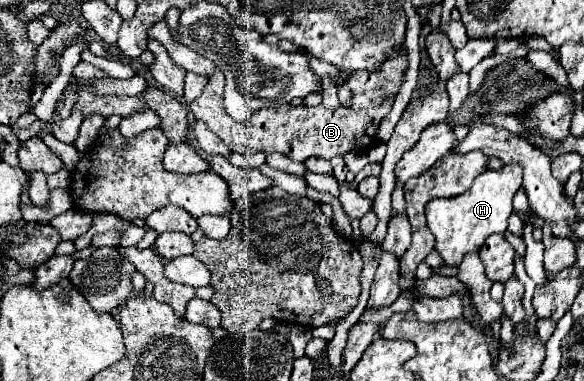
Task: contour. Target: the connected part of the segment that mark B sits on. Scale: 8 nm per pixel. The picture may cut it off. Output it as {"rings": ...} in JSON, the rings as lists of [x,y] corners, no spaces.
{"rings":[[[402,47],[400,53],[390,55],[390,59],[380,67],[380,71],[360,71],[346,77],[346,83],[352,91],[352,109],[340,107],[336,111],[328,111],[324,107],[304,107],[304,105],[280,105],[276,109],[262,109],[254,111],[252,117],[246,123],[240,123],[232,119],[224,105],[222,105],[222,91],[224,91],[224,75],[222,71],[216,71],[212,77],[208,77],[208,85],[202,91],[202,95],[190,103],[190,111],[196,115],[196,119],[204,121],[212,133],[216,133],[234,153],[284,153],[292,161],[304,161],[308,157],[324,157],[332,159],[340,153],[350,153],[356,149],[366,149],[374,145],[376,129],[382,121],[382,117],[388,115],[392,101],[384,103],[380,95],[396,95],[400,91],[402,73],[406,69],[406,49]]]}

